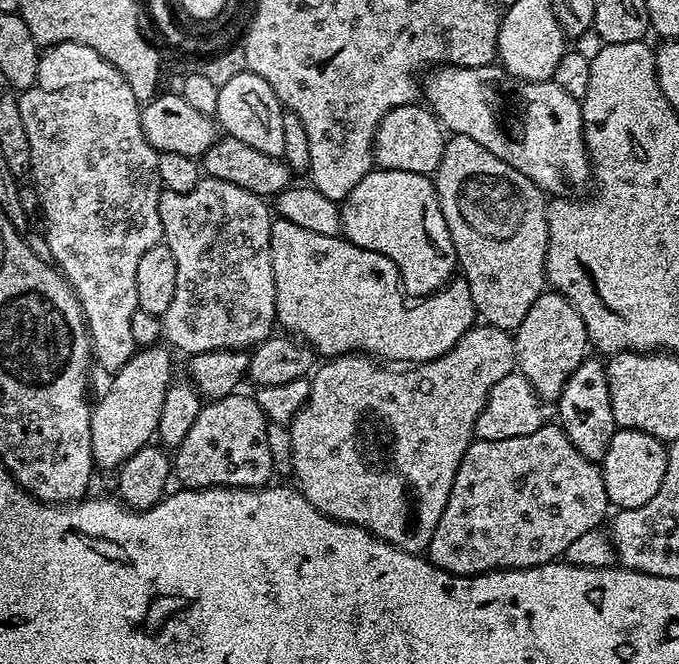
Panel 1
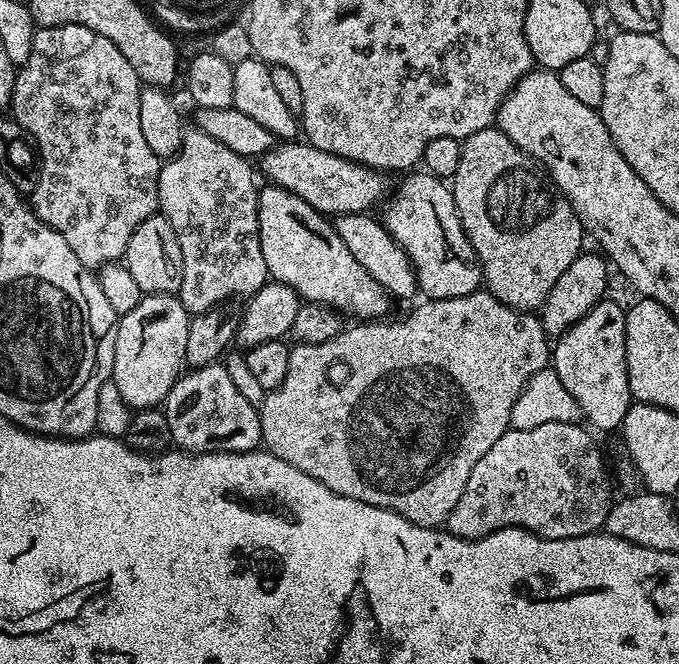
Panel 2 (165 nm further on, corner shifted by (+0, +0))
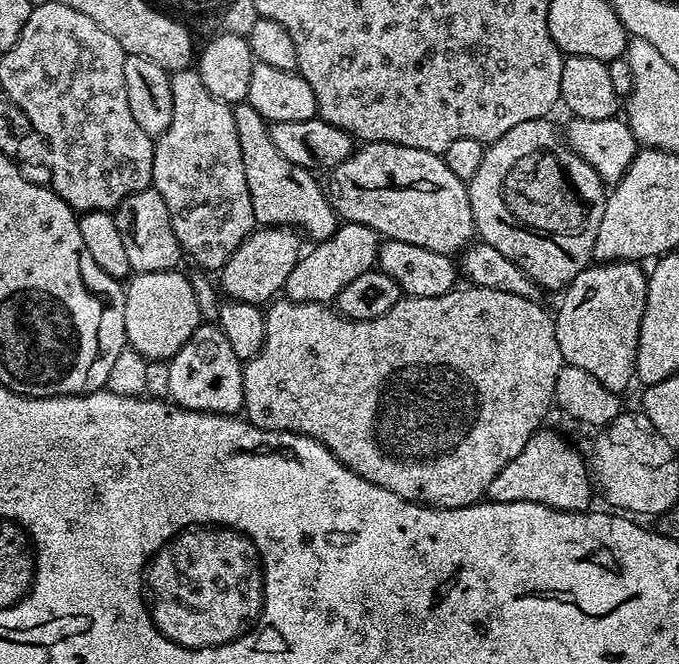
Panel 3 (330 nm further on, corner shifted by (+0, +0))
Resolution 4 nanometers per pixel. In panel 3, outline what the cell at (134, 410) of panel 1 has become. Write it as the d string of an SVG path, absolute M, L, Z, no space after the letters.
M180 270L142 272L133 275L127 281L124 301L126 302L125 341L130 345L131 351L142 354L147 361L171 360L174 354L178 354L182 345L192 337L196 327L202 323L198 305L195 302L194 290L191 289L190 279L187 275L183 276Z

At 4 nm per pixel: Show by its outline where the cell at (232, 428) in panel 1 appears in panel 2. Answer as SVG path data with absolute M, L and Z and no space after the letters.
M217 362L185 371L174 382L170 394L164 399L162 411L169 423L171 443L181 452L255 452L261 447L260 413L234 386L223 363Z

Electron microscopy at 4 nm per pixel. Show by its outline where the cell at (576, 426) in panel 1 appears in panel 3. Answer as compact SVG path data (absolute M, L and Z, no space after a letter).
M627 260L593 263L563 289L560 309L554 312L558 350L562 350L564 363L594 374L612 392L623 393L636 375L638 334L648 289L645 269L640 268L639 263Z

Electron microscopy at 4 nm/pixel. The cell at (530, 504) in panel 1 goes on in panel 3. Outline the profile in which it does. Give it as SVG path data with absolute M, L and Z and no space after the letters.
M541 430L535 432L502 470L490 482L487 499L498 502L538 502L563 512L583 512L594 496L593 477L589 465L580 457L580 452L568 440L563 440L556 432Z

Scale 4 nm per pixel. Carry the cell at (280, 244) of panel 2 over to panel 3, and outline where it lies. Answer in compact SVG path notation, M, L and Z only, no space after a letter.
M246 102L237 104L232 113L238 130L238 146L242 146L242 166L246 166L246 186L250 190L257 225L290 227L305 237L308 235L312 242L333 236L338 217L321 181L319 184L309 169L294 166L294 162L282 155L282 150L274 146L274 138L270 138L269 121L264 120L254 106Z

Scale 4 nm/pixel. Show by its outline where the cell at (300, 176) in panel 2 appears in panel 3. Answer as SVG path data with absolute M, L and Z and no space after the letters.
M364 142L353 151L351 156L346 158L346 162L342 162L338 166L334 166L327 173L328 184L326 180L326 191L328 200L332 203L332 209L336 211L337 217L341 221L349 224L362 224L370 226L376 231L376 235L384 240L397 240L398 242L410 242L410 246L426 246L426 250L434 250L438 254L446 254L452 256L459 254L473 243L476 236L476 223L474 222L474 214L470 206L470 198L468 197L468 186L465 181L458 178L458 174L454 174L454 170L450 170L450 166L446 166L443 155L435 152L427 152L426 150L414 150L410 146L398 146L390 142Z

